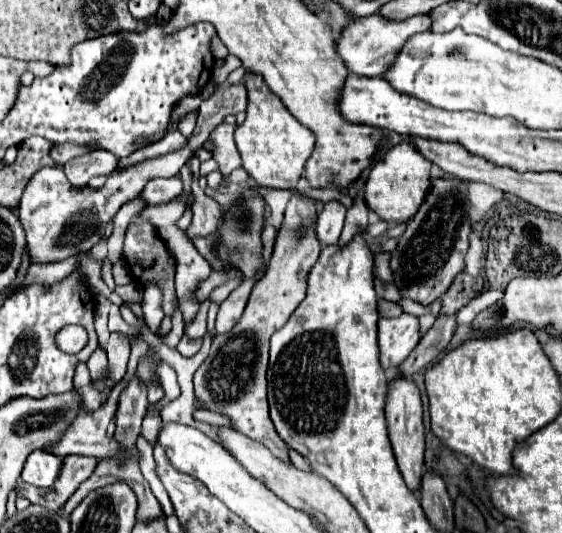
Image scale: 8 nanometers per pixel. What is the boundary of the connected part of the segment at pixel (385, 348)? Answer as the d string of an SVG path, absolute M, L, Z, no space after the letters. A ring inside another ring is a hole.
M400 315L396 319L378 321L380 365L384 369L398 367L410 351L418 345L418 319L414 315Z

